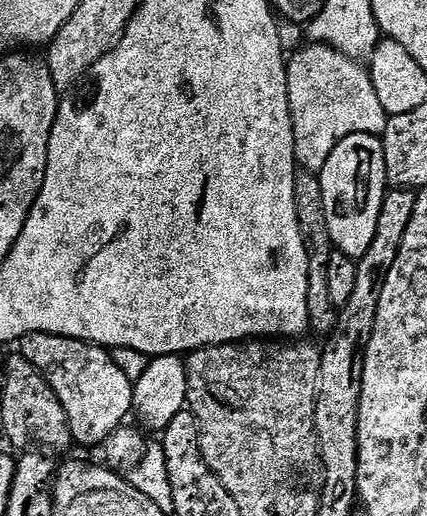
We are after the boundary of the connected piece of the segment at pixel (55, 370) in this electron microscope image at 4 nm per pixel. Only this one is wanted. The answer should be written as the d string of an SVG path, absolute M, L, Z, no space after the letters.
M30 332L20 341L20 355L52 386L64 414L68 414L70 438L86 448L105 445L108 437L127 423L133 406L132 377L122 373L113 355L100 344L57 336L51 332Z

